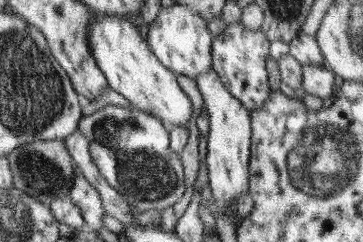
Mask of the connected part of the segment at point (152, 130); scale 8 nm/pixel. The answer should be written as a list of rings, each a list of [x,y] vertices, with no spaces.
[[[106,105],[79,120],[79,130],[89,140],[89,153],[96,168],[112,188],[138,210],[169,210],[184,194],[184,171],[179,155],[170,149],[169,131],[159,118],[134,107]]]

